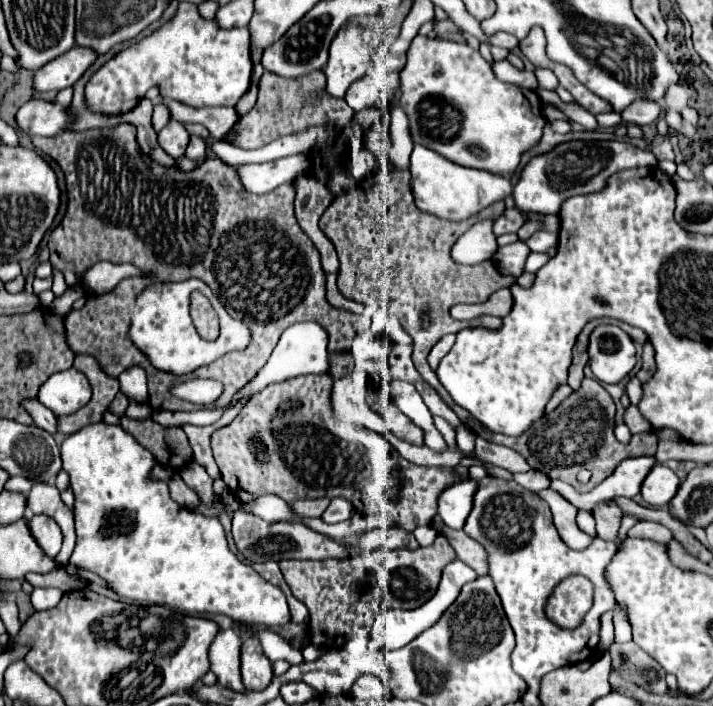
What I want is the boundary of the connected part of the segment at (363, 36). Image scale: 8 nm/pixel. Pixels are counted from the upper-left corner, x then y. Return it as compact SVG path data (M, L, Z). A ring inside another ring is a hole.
M346 28L338 32L330 46L326 74L326 94L332 98L344 98L348 86L358 80L372 58L370 42L374 32L364 28Z

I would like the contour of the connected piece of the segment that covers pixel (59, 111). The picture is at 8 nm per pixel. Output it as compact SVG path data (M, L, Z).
M30 100L16 112L16 124L20 130L32 136L56 136L62 134L70 116L66 108L58 108L46 100Z

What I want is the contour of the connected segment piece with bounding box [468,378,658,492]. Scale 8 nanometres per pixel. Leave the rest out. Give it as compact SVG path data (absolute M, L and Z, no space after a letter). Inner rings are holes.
M584 378L580 390L572 392L554 412L546 414L538 424L534 424L530 428L530 432L524 432L518 438L492 434L488 428L484 428L476 420L474 420L474 424L472 424L472 420L468 420L468 426L486 440L514 448L516 452L520 452L526 458L526 462L534 470L548 474L548 478L552 478L552 480L564 480L570 486L574 486L578 492L588 492L594 486L598 486L626 458L654 456L656 444L658 444L658 438L654 432L636 434L630 444L620 444L614 438L614 400L610 398L610 394L602 388L602 384L598 380L590 380L590 378ZM582 468L592 472L592 480L586 486L578 484L578 480L576 480L576 474Z

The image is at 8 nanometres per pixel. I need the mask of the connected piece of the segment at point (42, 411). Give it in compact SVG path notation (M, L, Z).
M36 398L22 400L22 406L24 406L24 410L32 416L34 424L36 424L38 428L42 428L42 430L46 430L46 432L50 432L50 434L56 432L56 416L54 416L46 406L42 406Z

